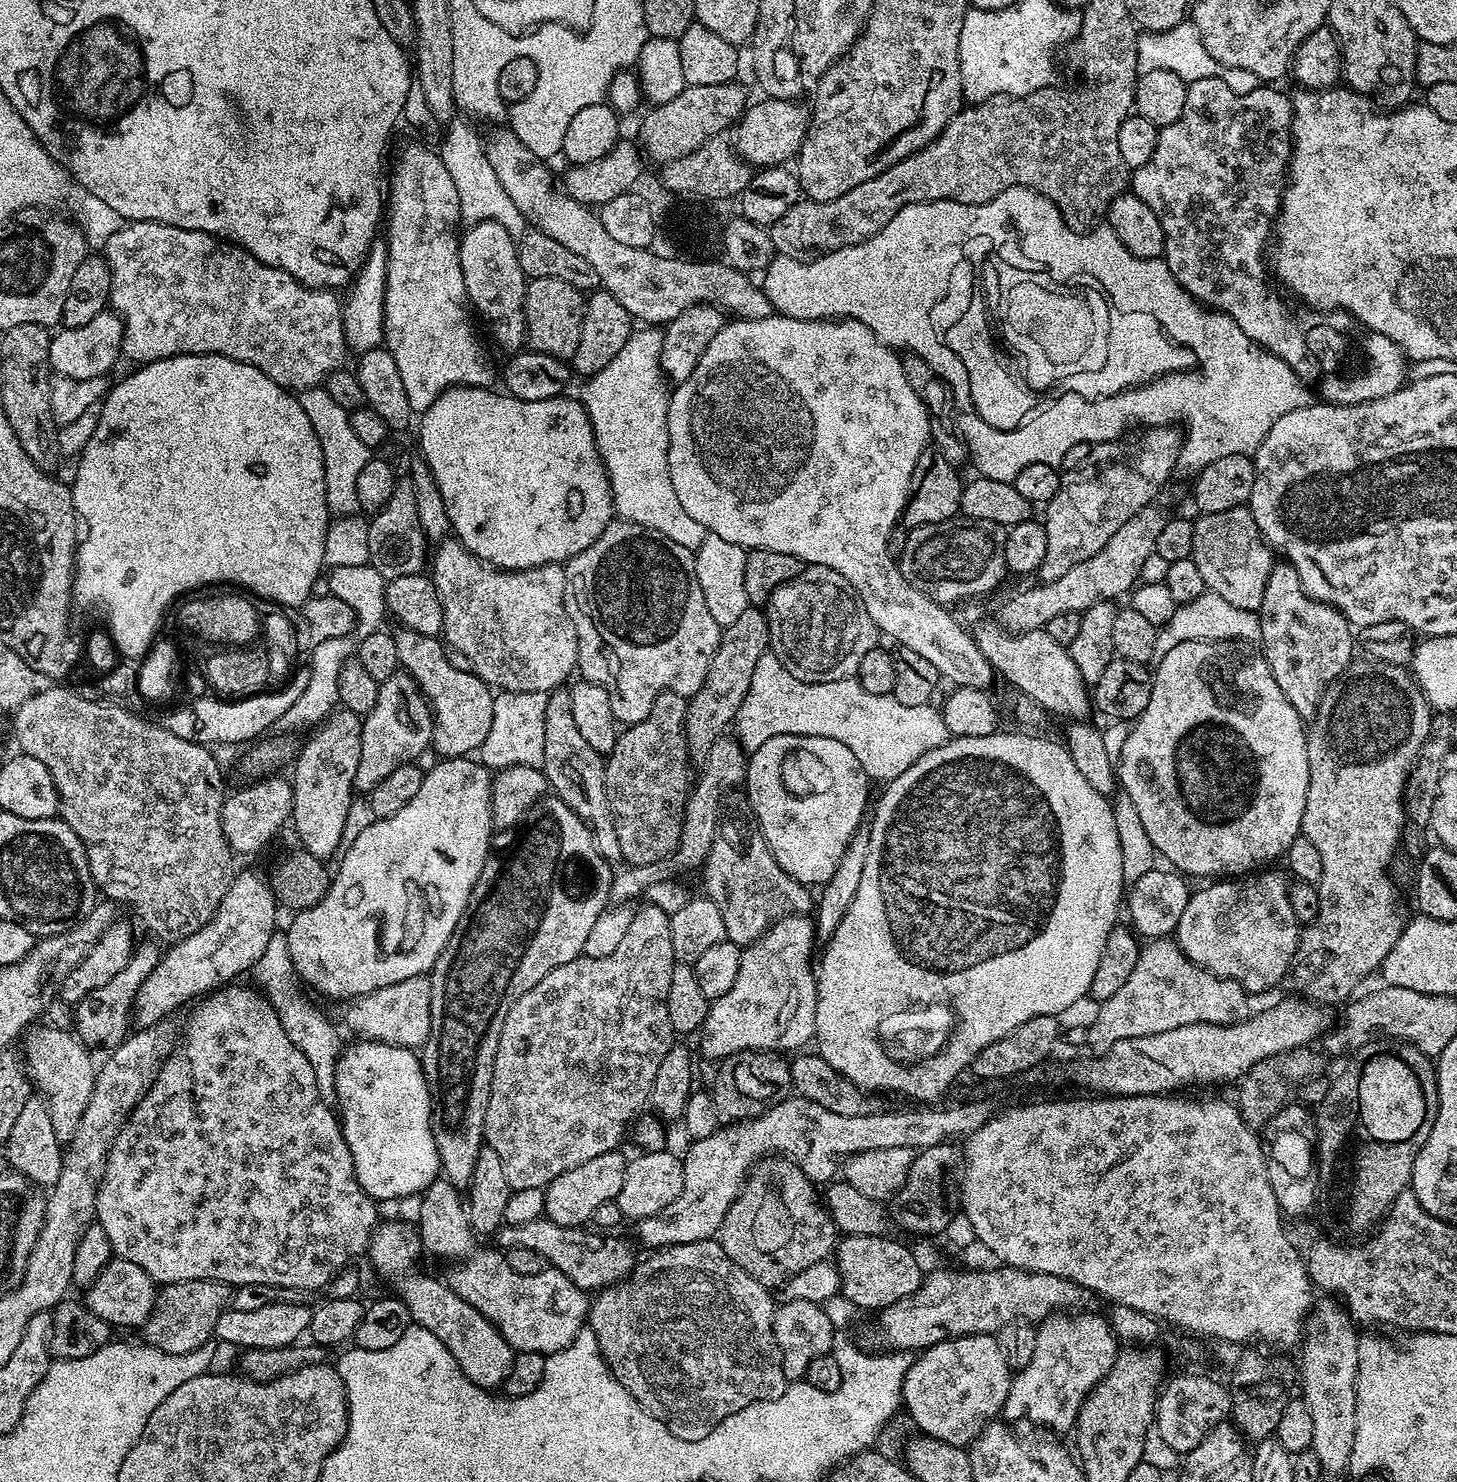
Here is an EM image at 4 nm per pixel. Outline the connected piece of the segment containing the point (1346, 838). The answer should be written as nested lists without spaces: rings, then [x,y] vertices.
[[[1367,658],[1357,659],[1349,664],[1340,679],[1328,685],[1324,692],[1324,697],[1320,699],[1320,704],[1316,708],[1316,714],[1307,729],[1308,734],[1308,765],[1310,766],[1310,786],[1306,790],[1306,810],[1302,814],[1302,834],[1314,842],[1314,847],[1318,849],[1318,855],[1322,857],[1322,878],[1318,885],[1320,893],[1320,909],[1317,918],[1300,933],[1300,944],[1296,947],[1296,959],[1294,976],[1296,980],[1305,988],[1307,999],[1325,1006],[1332,1004],[1343,1005],[1353,999],[1356,987],[1375,973],[1380,965],[1384,963],[1386,954],[1398,942],[1406,923],[1406,916],[1400,913],[1400,900],[1396,897],[1396,888],[1392,885],[1392,880],[1388,877],[1388,867],[1392,864],[1392,859],[1396,856],[1396,851],[1400,848],[1400,839],[1404,836],[1404,824],[1406,825],[1405,813],[1405,788],[1408,776],[1416,764],[1423,744],[1426,742],[1431,732],[1431,722],[1434,709],[1424,696],[1424,691],[1416,685],[1416,681],[1407,667],[1398,664],[1380,664],[1376,660]]]

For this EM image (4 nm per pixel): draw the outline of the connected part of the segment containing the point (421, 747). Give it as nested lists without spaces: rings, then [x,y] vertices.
[[[403,670],[396,671],[393,676],[386,678],[386,682],[379,684],[377,701],[373,706],[373,709],[368,712],[367,715],[363,717],[362,720],[362,755],[358,757],[358,774],[356,775],[356,786],[355,791],[357,793],[364,792],[364,794],[371,793],[374,786],[378,786],[378,782],[382,782],[382,778],[386,778],[386,774],[394,774],[394,770],[398,770],[398,766],[403,764],[410,764],[419,761],[419,756],[423,754],[424,751],[429,751],[430,745],[432,744],[432,708],[428,704],[428,699],[426,699],[421,693],[420,688],[416,684],[416,679],[409,676],[407,672]]]

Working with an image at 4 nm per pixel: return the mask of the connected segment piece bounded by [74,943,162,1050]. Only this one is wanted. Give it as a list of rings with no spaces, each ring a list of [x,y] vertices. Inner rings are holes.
[[[137,943],[132,949],[130,962],[126,962],[126,966],[122,966],[122,970],[118,970],[118,974],[114,974],[114,978],[110,978],[110,982],[106,982],[106,986],[98,986],[98,990],[90,990],[90,994],[86,994],[86,998],[82,998],[74,1005],[75,1035],[79,1036],[81,1042],[89,1049],[111,1050],[117,1048],[129,1036],[130,1029],[134,1024],[138,990],[142,986],[142,982],[146,982],[146,978],[150,978],[150,970],[154,970],[154,966],[158,966],[162,955],[161,949],[156,949],[157,945],[152,944]]]

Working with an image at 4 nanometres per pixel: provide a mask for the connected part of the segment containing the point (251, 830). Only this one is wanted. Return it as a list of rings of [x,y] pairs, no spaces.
[[[272,774],[248,783],[252,784],[238,789],[233,796],[231,793],[222,806],[222,830],[226,834],[226,842],[236,854],[262,851],[279,834],[280,827],[289,823],[292,814],[291,779],[284,777],[283,780],[280,774]]]

